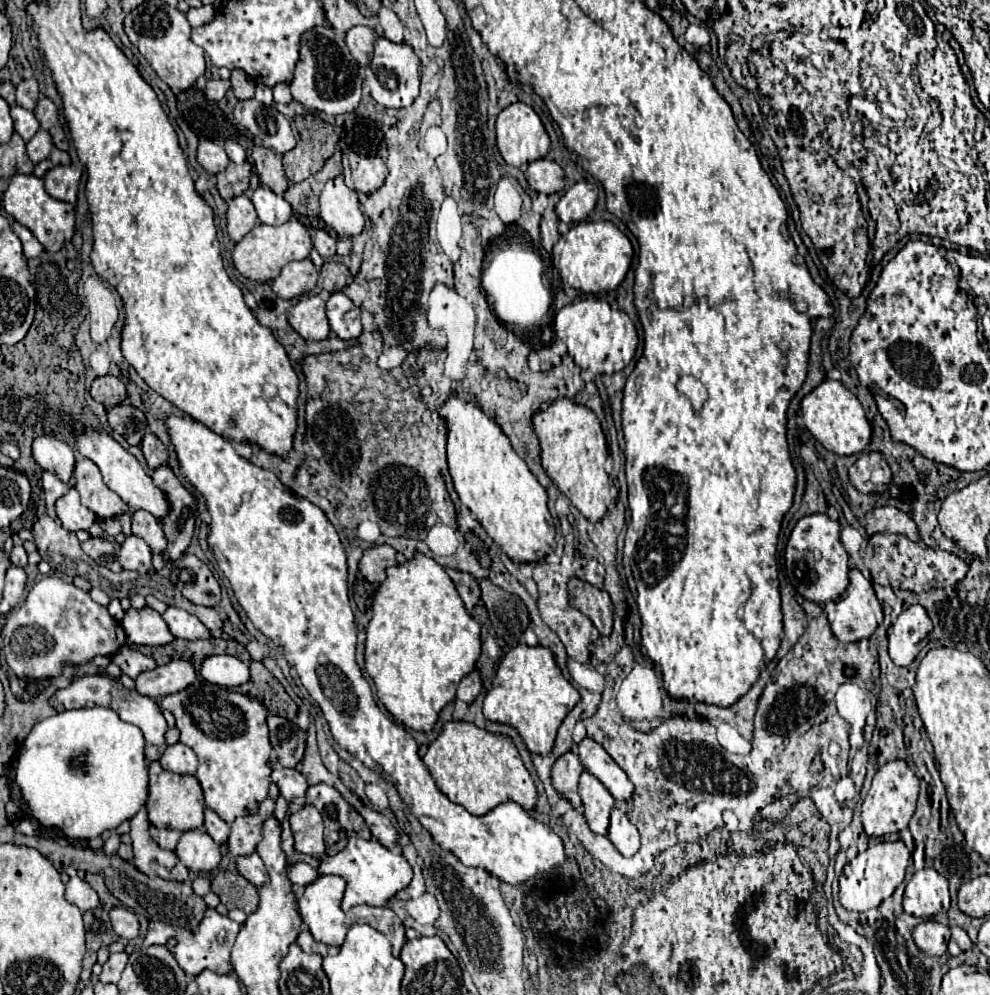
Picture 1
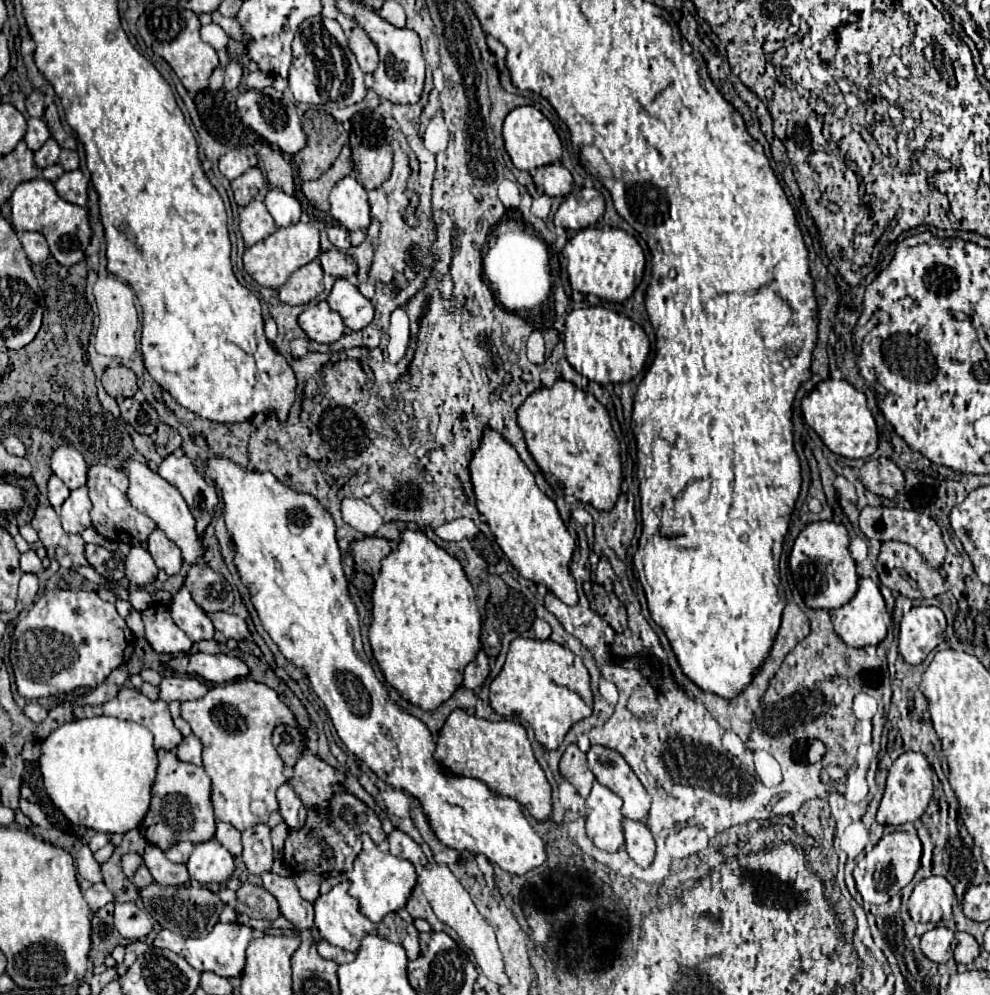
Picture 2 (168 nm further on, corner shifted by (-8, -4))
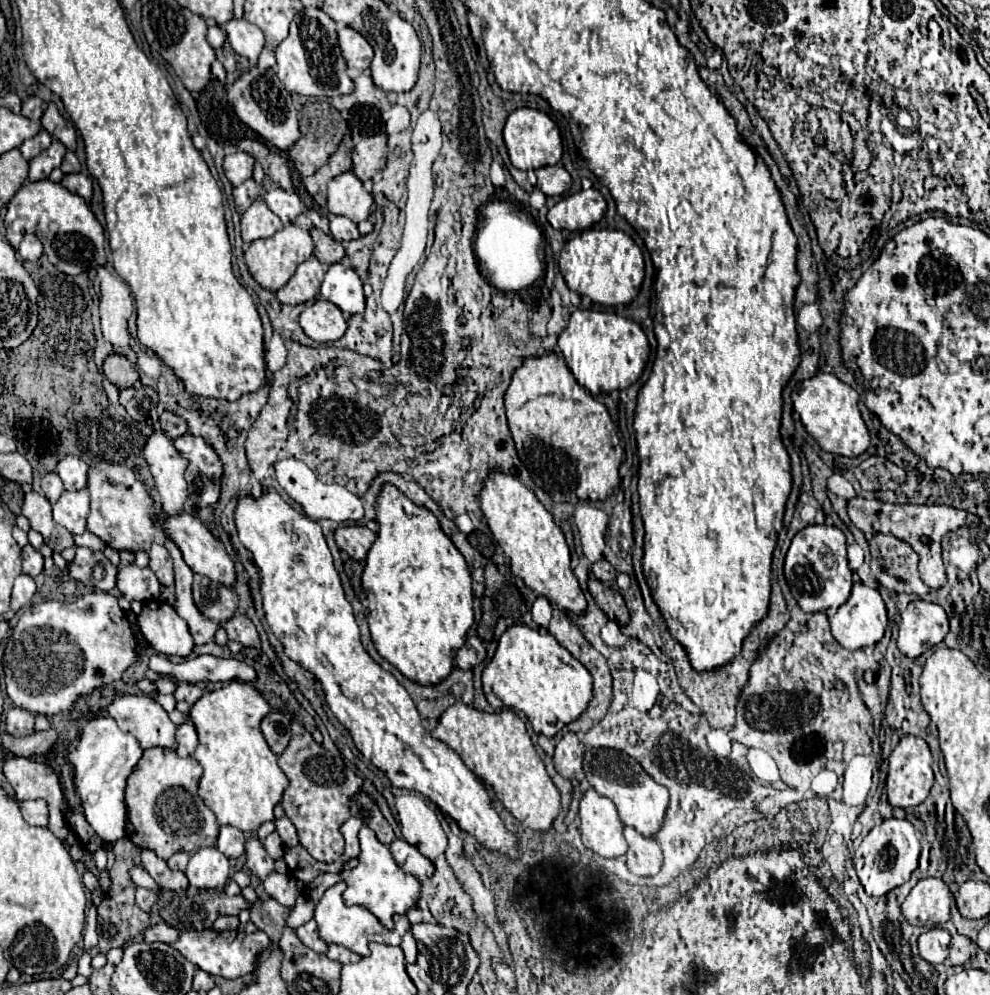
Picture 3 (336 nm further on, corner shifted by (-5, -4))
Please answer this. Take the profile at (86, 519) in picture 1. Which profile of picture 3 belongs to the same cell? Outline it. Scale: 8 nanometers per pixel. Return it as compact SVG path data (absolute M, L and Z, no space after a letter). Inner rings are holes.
M75 490L63 492L61 498L53 504L53 520L65 526L71 534L85 532L85 520L89 516L89 492Z

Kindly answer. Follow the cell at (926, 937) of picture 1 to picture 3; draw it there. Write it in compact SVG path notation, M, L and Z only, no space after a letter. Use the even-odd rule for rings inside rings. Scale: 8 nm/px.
M933 928L919 936L919 956L931 964L941 964L949 956L949 932Z

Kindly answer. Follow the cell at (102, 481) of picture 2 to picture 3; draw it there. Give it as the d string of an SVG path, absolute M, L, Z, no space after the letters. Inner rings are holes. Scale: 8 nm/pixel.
M99 462L89 470L87 490L91 496L91 512L87 518L87 530L99 536L107 546L115 550L147 550L153 542L163 544L165 536L161 528L151 520L151 514L159 512L157 504L149 496L147 488L137 480L137 476L119 464Z

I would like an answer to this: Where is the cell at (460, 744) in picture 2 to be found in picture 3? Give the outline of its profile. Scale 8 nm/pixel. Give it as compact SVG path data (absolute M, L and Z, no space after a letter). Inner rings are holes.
M455 702L445 714L441 714L439 724L431 734L461 756L465 766L495 790L503 806L521 824L541 832L551 828L561 810L559 790L545 772L545 764L533 748L525 722L513 710L487 714L463 702Z

